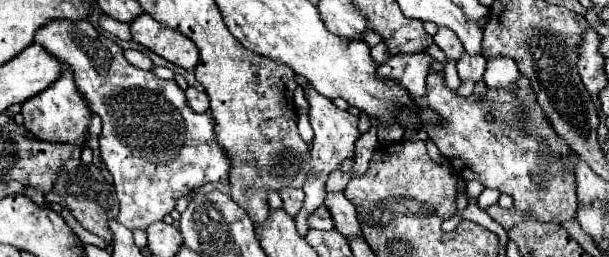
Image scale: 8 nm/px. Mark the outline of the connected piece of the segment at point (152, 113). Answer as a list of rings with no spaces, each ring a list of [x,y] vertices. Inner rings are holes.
[[[52,21],[38,29],[36,43],[42,43],[48,53],[72,67],[78,91],[86,97],[92,113],[100,115],[102,119],[100,155],[114,177],[114,187],[120,201],[120,213],[116,221],[120,225],[128,227],[130,231],[146,231],[148,225],[162,221],[164,215],[174,211],[176,201],[196,187],[206,183],[228,183],[230,163],[224,149],[214,139],[212,115],[192,111],[186,103],[184,91],[174,83],[174,79],[164,81],[158,79],[152,71],[142,71],[130,65],[124,57],[124,49],[98,33],[90,21]]]

